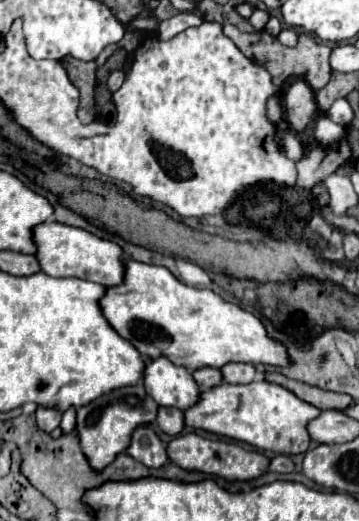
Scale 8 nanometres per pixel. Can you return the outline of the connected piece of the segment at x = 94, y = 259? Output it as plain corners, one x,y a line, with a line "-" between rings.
46,221
34,229
34,243
38,245
36,259
40,261
42,271
50,277
78,277
106,287
116,287
124,281
126,255
114,241
100,239
84,229
68,227
58,221

